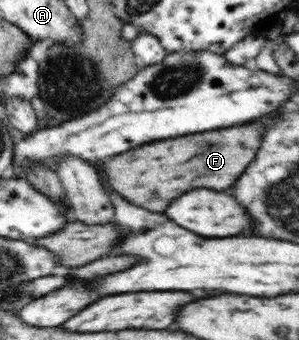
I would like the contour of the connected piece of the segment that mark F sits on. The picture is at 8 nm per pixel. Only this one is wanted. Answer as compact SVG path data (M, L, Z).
M269 114L245 126L221 128L213 132L189 134L143 144L141 148L133 148L119 156L115 155L111 162L105 160L107 166L96 170L99 174L105 172L109 186L131 204L137 204L151 212L165 212L175 198L193 188L211 188L211 190L231 188L245 172L245 168L255 160L265 128L271 122L273 116Z

